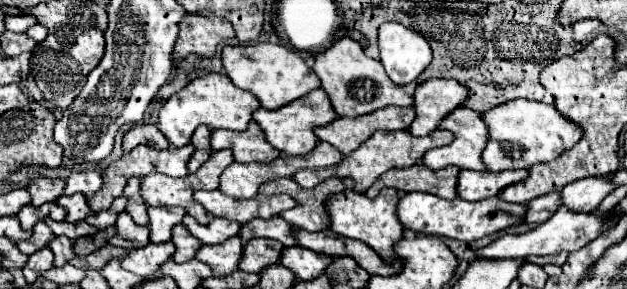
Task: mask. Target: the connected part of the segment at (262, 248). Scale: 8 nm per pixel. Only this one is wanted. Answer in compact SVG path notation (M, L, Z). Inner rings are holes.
M251 239L245 243L245 249L241 253L241 271L247 273L259 273L263 267L273 265L279 261L281 255L281 243L273 239Z

